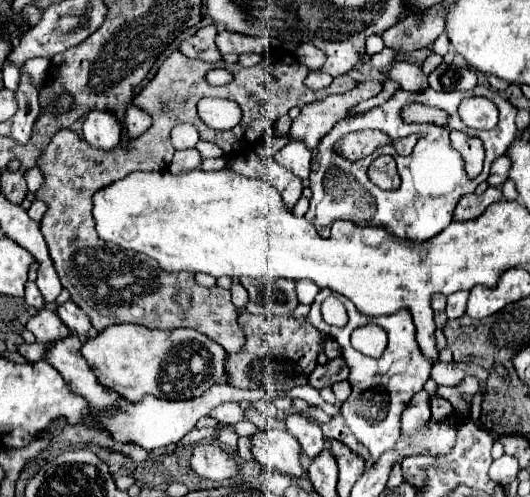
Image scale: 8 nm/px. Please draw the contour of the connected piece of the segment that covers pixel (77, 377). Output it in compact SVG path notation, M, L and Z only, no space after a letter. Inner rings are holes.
M72 334L62 342L52 344L52 348L46 354L46 360L60 370L70 390L74 394L80 394L86 400L86 404L92 406L92 410L104 410L106 406L114 406L120 400L120 394L98 382L96 374L80 354L80 348L82 340L76 334Z

